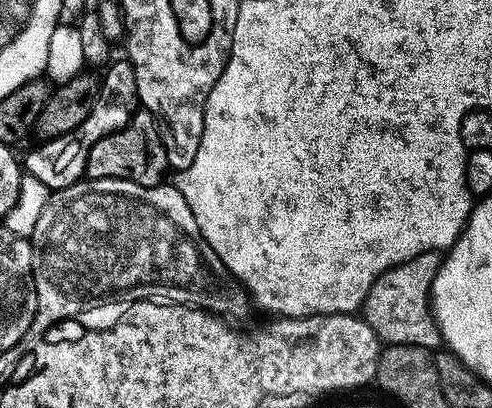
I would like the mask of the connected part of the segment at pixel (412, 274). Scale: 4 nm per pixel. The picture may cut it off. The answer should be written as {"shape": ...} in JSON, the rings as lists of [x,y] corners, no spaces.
{"shape":[[[425,252],[395,268],[389,268],[372,286],[366,295],[364,319],[377,334],[383,345],[411,344],[427,350],[434,350],[442,344],[442,332],[434,323],[430,303],[430,291],[443,257],[436,252]]]}

